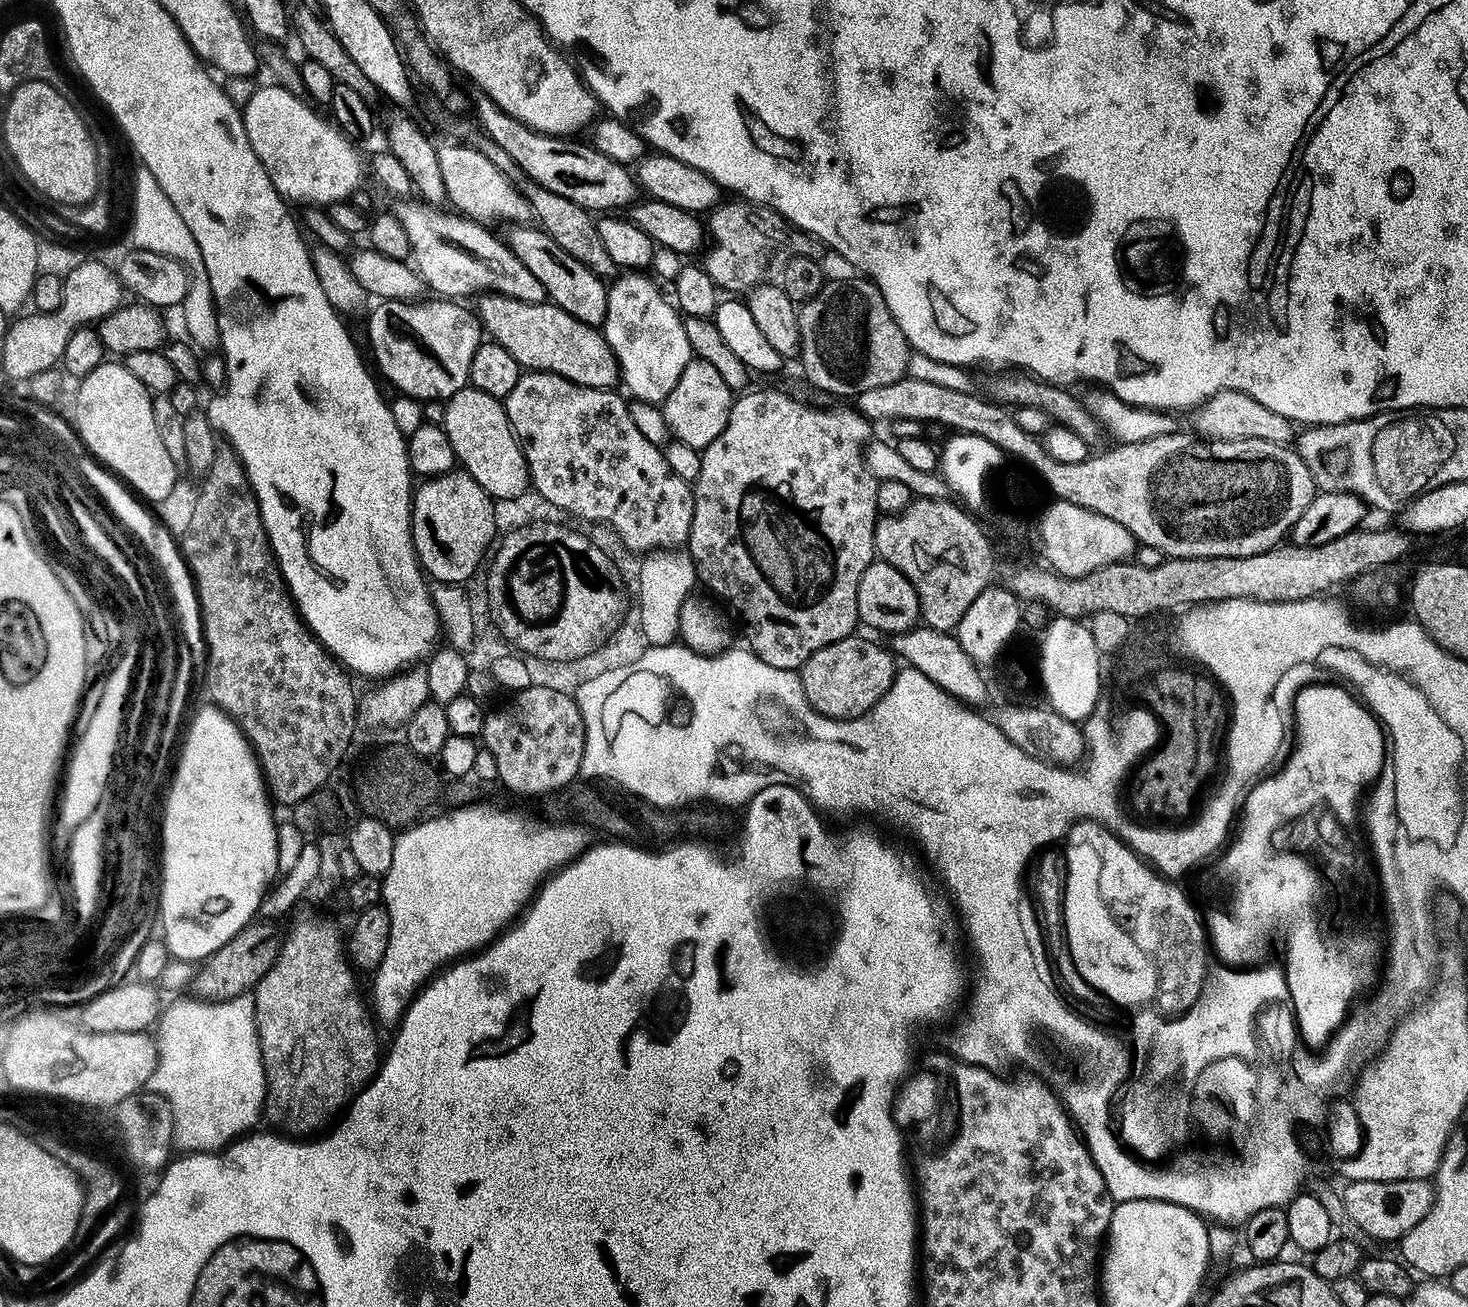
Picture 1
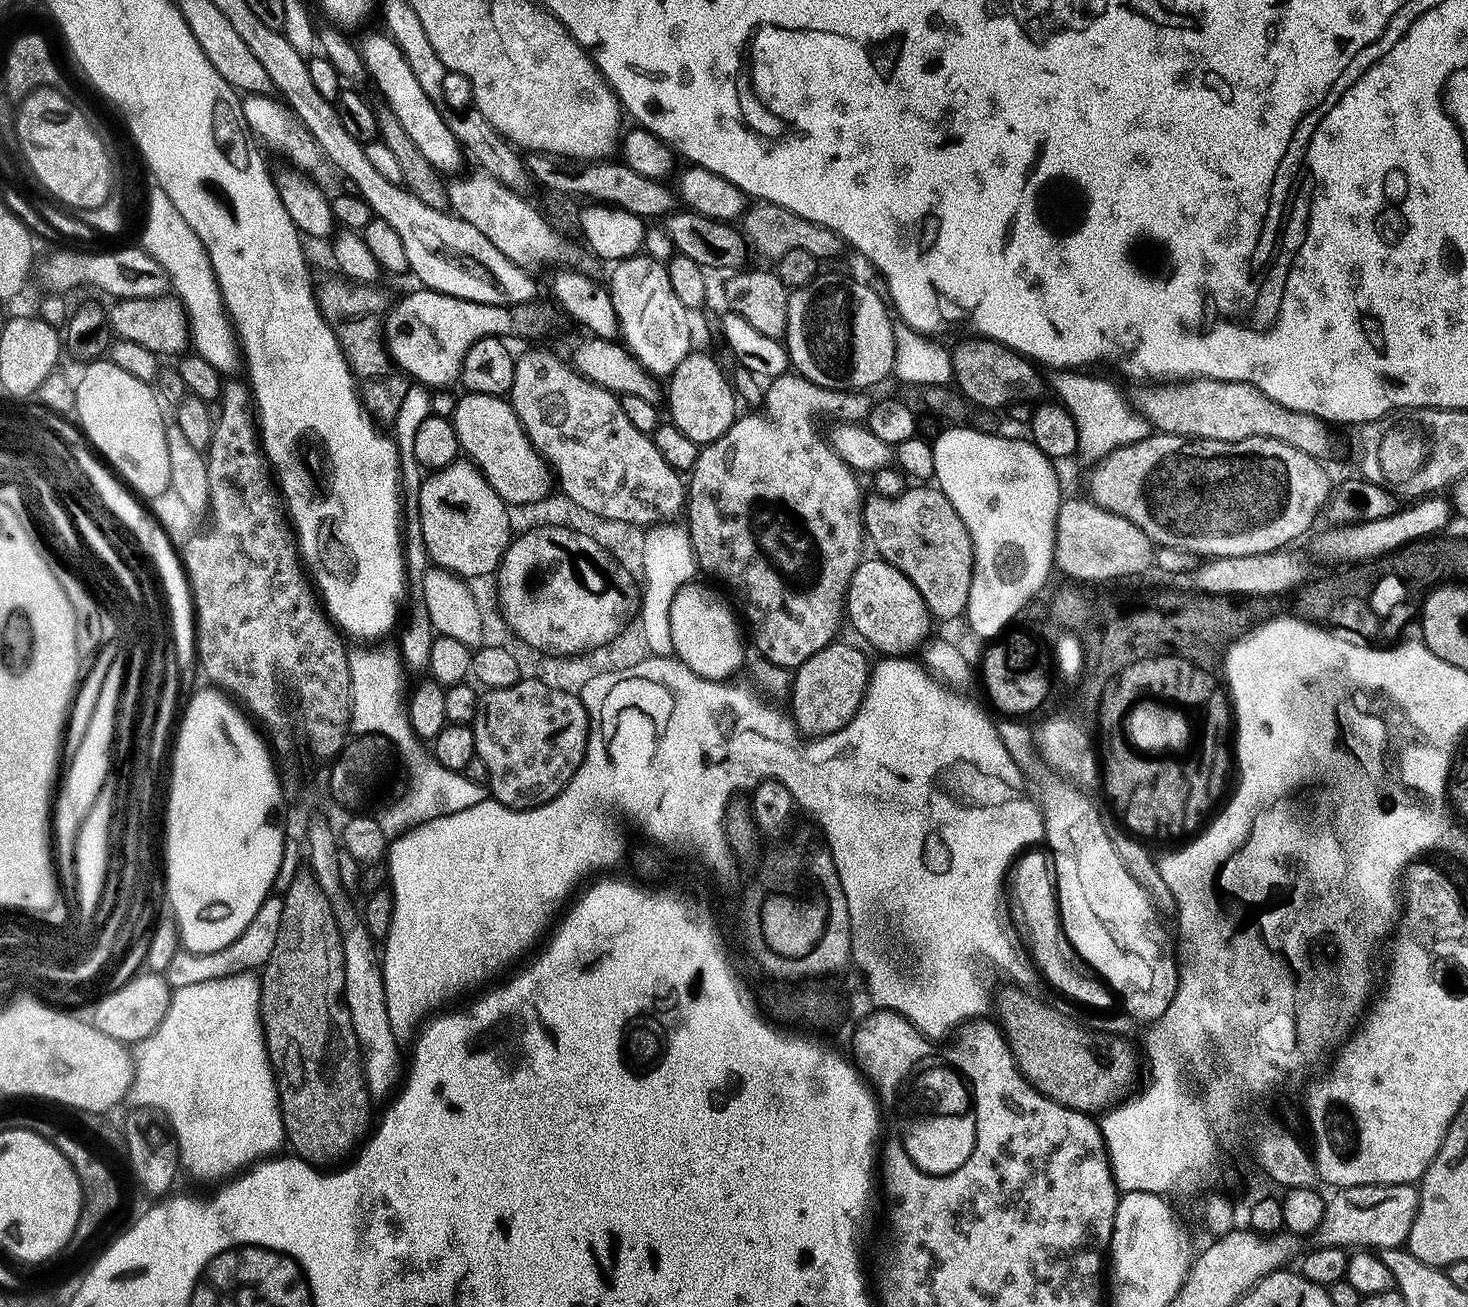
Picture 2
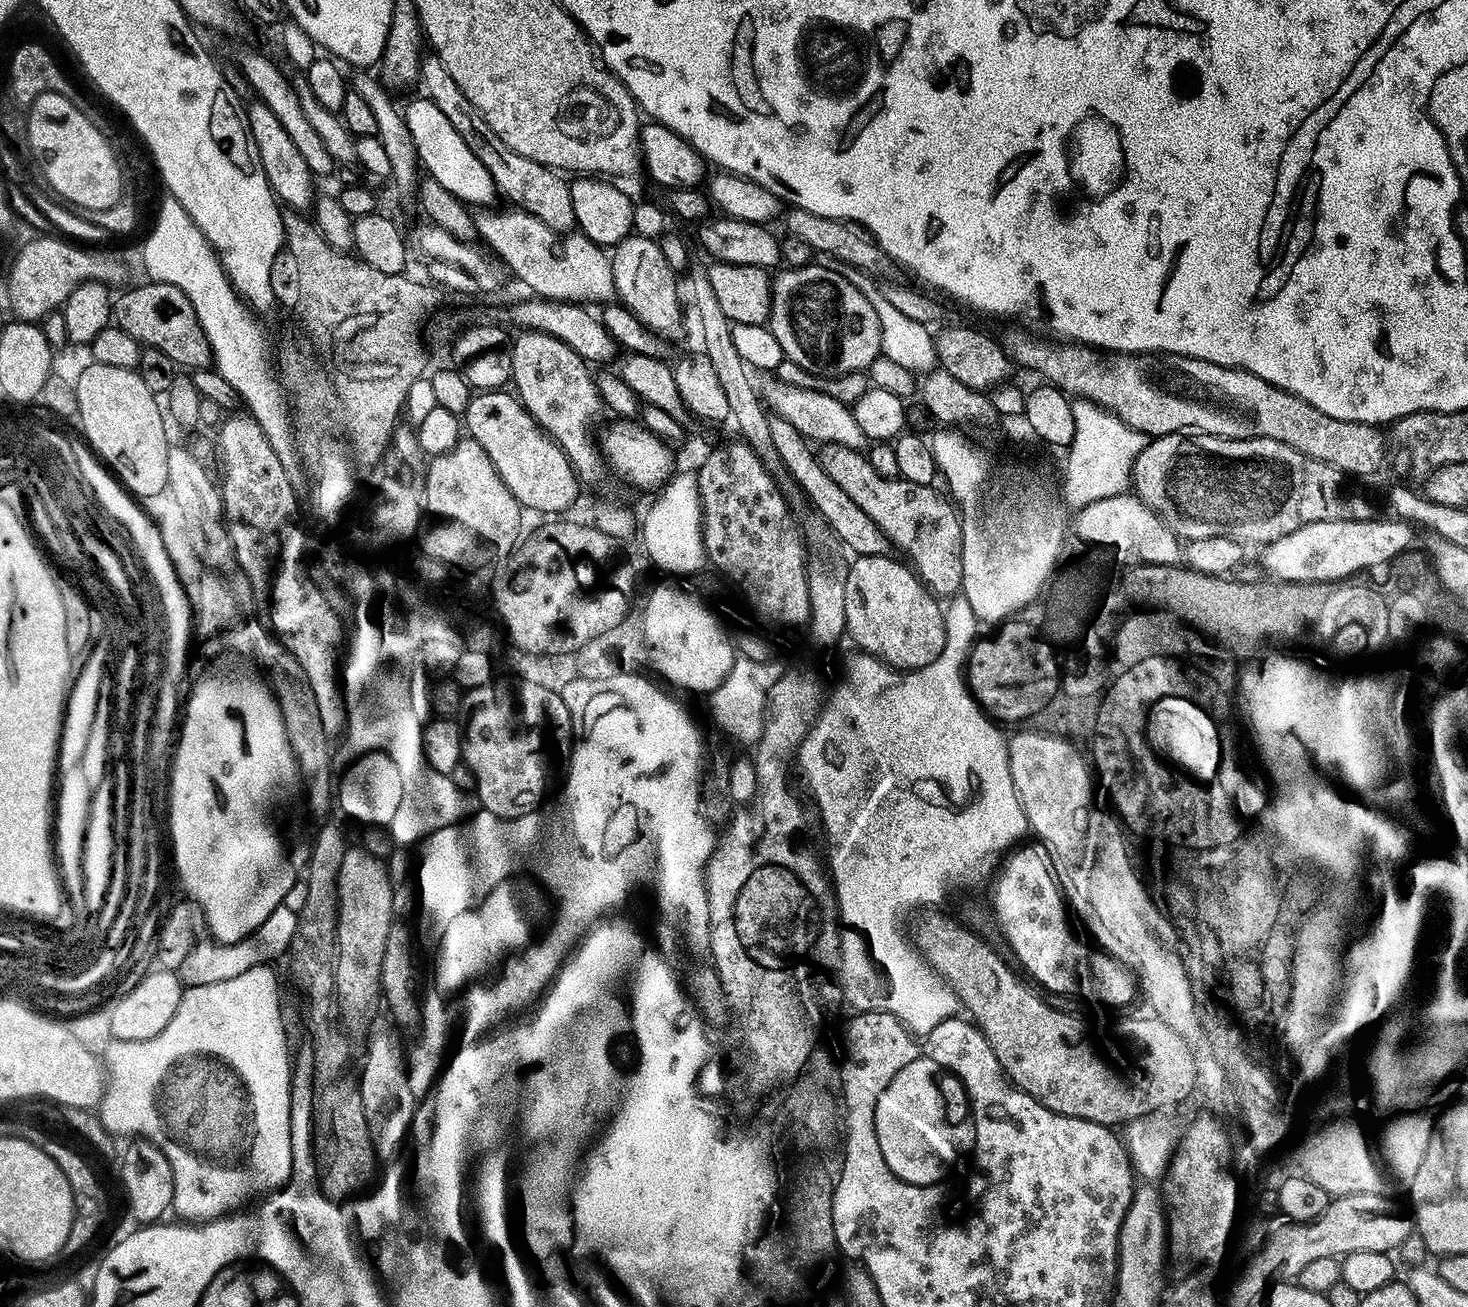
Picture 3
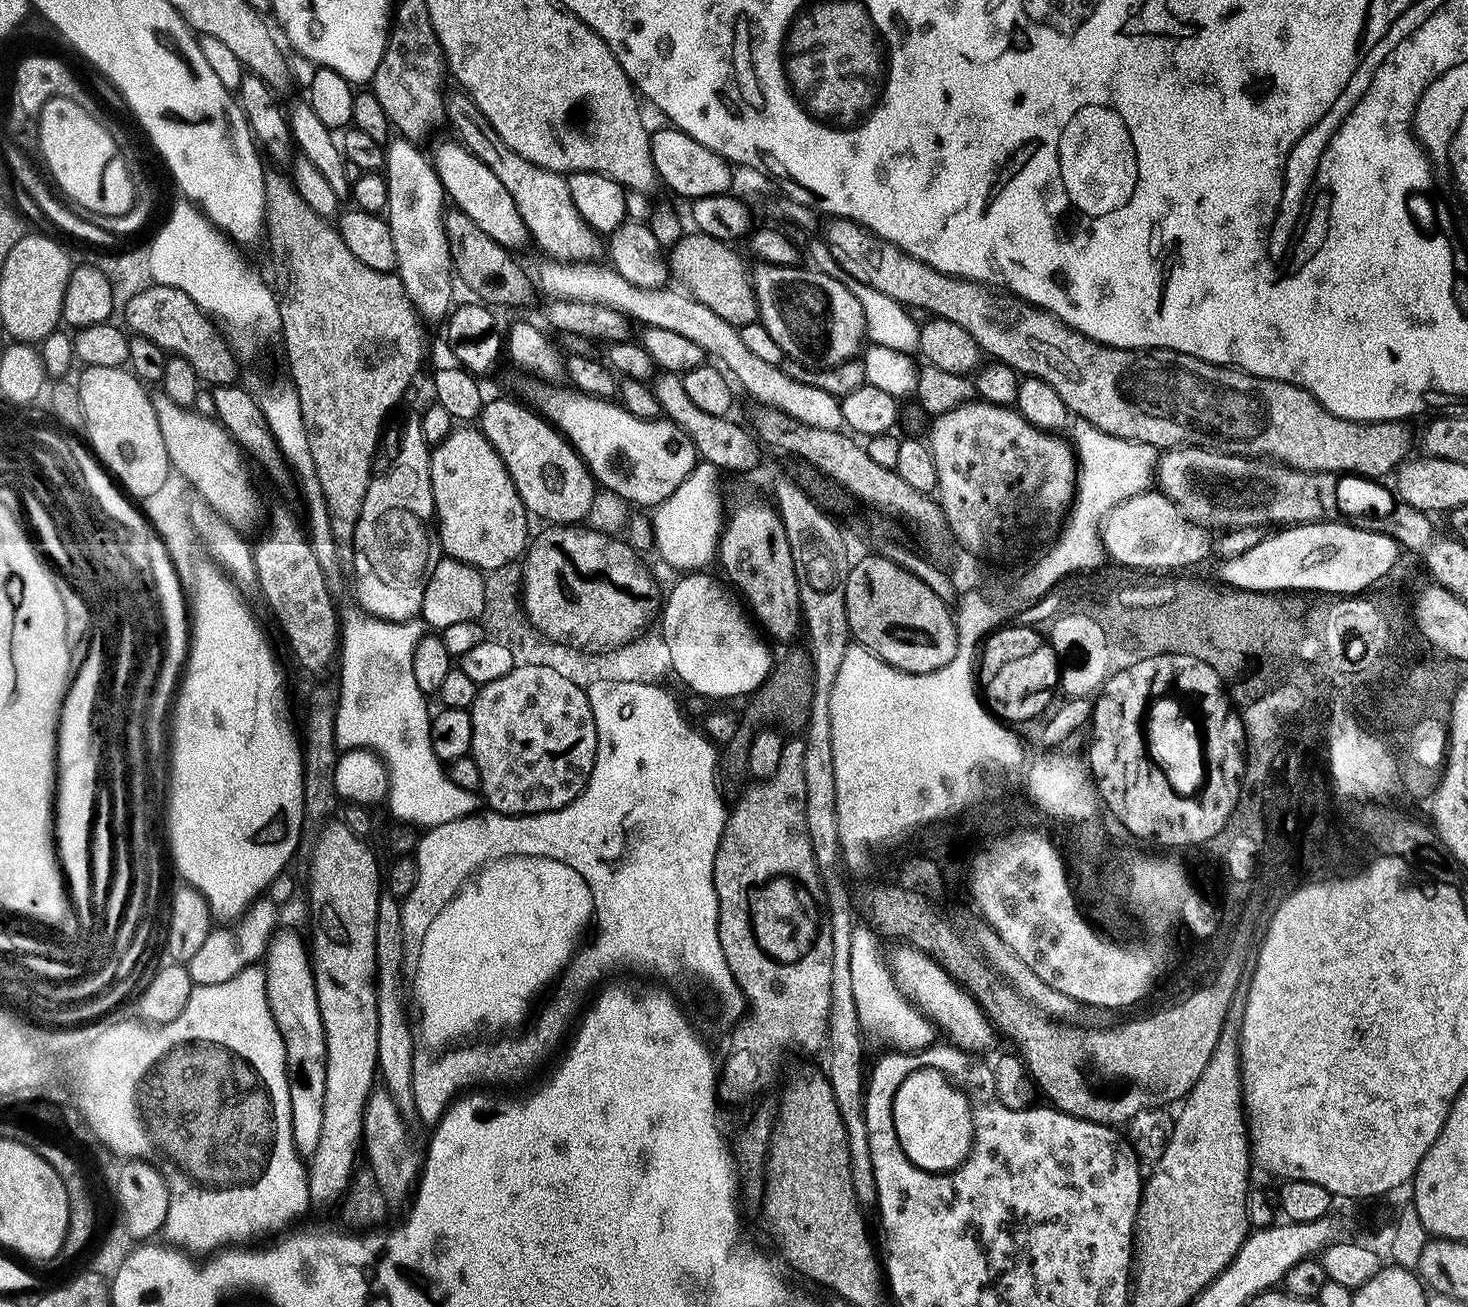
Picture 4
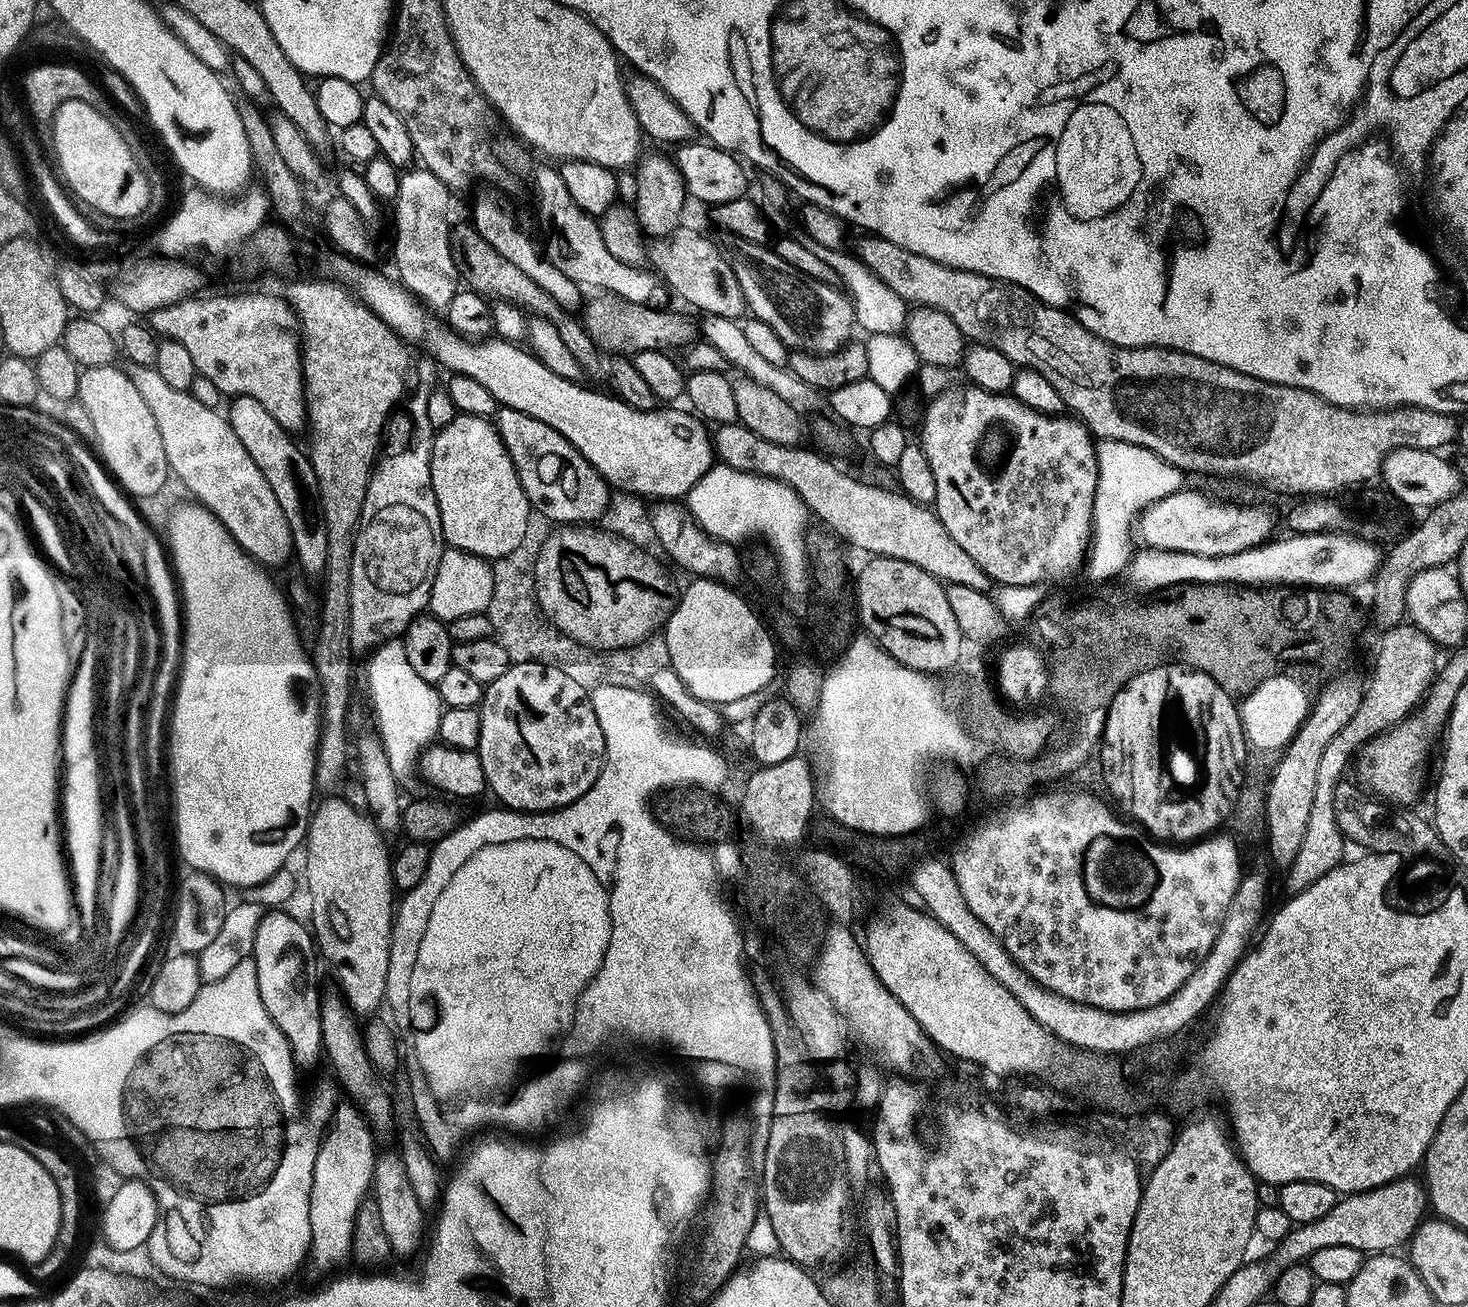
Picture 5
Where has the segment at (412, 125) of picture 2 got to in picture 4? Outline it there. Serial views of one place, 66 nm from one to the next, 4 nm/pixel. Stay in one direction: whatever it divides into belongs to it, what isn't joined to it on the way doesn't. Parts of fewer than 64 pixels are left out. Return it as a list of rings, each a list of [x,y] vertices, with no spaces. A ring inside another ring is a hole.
[[[455,138],[442,141],[430,152],[430,161],[451,203],[471,218],[492,240],[509,250],[529,245],[528,227],[522,222],[514,198],[506,190],[506,186],[494,176],[490,166],[470,154],[470,150]]]

